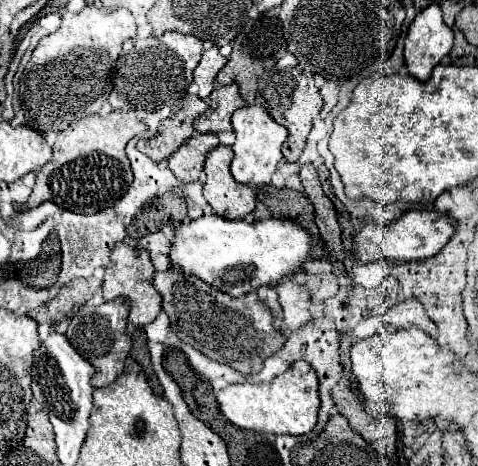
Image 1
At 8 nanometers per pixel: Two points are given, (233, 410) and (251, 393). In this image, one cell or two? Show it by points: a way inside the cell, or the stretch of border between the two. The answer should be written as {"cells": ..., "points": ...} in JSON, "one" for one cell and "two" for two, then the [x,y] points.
{"cells":"one","points":[[242,398]]}

